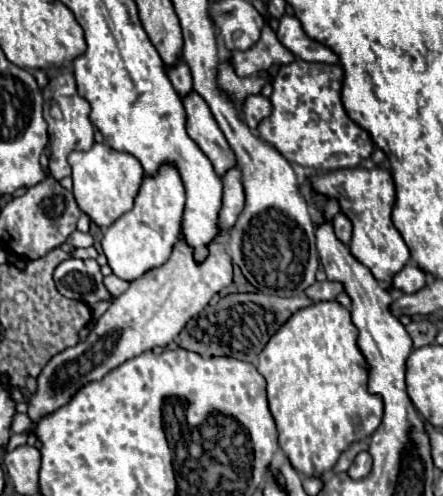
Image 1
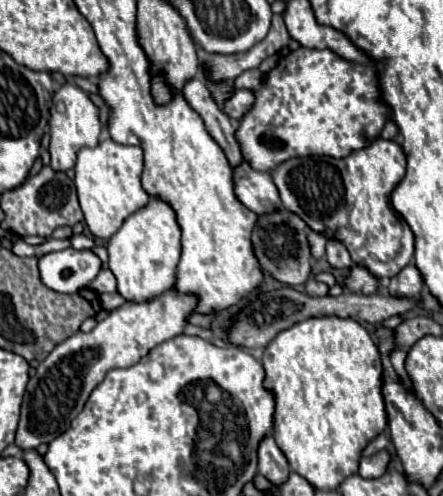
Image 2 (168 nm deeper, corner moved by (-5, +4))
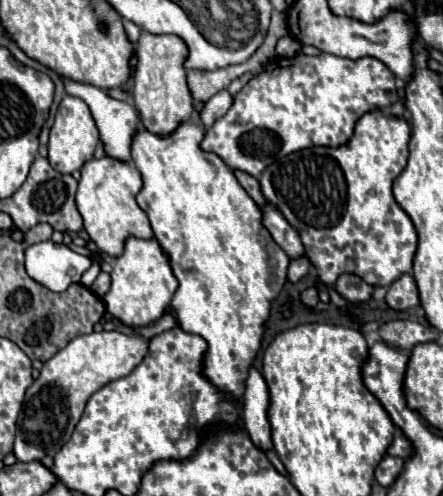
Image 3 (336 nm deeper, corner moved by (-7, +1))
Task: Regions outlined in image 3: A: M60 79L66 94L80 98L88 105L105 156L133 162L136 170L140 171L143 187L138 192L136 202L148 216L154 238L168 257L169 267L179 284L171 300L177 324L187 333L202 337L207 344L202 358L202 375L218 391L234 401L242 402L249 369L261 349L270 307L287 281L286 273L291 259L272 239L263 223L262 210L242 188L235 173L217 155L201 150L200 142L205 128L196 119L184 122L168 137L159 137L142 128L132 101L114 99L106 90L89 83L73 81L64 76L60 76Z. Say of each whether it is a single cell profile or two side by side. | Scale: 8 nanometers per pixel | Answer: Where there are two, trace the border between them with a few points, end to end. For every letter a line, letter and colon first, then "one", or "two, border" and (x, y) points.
A: two, border (141, 126), (133, 135), (130, 147), (131, 161)

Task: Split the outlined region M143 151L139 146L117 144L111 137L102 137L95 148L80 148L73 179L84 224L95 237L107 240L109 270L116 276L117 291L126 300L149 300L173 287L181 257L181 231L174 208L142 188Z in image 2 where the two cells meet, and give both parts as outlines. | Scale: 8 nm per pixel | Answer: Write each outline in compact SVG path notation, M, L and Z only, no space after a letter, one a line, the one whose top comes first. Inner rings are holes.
M102 137L95 148L80 148L73 179L84 224L95 237L109 241L128 216L148 203L150 195L142 188L143 151L139 146L117 144L111 137Z
M155 195L128 216L107 243L109 270L116 276L117 291L126 300L149 300L173 287L181 257L181 231L174 208Z

